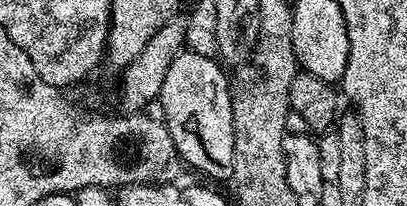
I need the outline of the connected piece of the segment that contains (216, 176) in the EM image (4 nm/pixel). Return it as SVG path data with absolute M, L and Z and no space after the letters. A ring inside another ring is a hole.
M182 51L164 78L157 103L162 104L161 119L183 161L214 180L229 181L236 162L236 138L232 126L232 84L226 81L221 67L215 57Z

